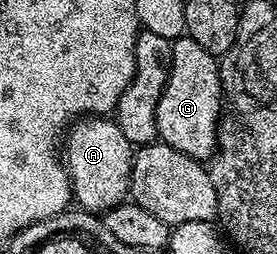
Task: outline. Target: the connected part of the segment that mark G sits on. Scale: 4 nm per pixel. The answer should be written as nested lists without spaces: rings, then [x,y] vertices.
[[[180,37],[171,45],[171,71],[167,75],[165,93],[157,103],[159,139],[173,149],[200,161],[214,156],[219,141],[219,125],[223,106],[223,86],[219,80],[219,63],[197,41]]]

